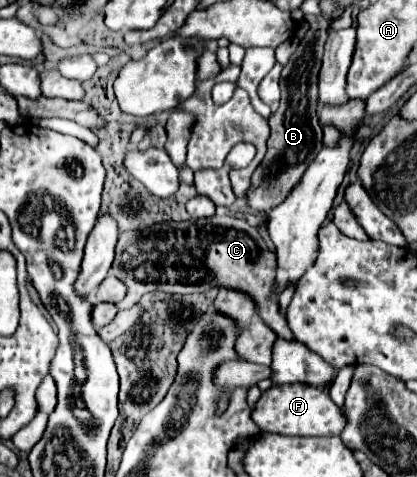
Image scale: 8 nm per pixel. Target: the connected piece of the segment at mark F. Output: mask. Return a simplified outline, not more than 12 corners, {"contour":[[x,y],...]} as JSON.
{"contour":[[272,385],[252,419],[278,435],[342,435],[348,419],[314,385]]}

